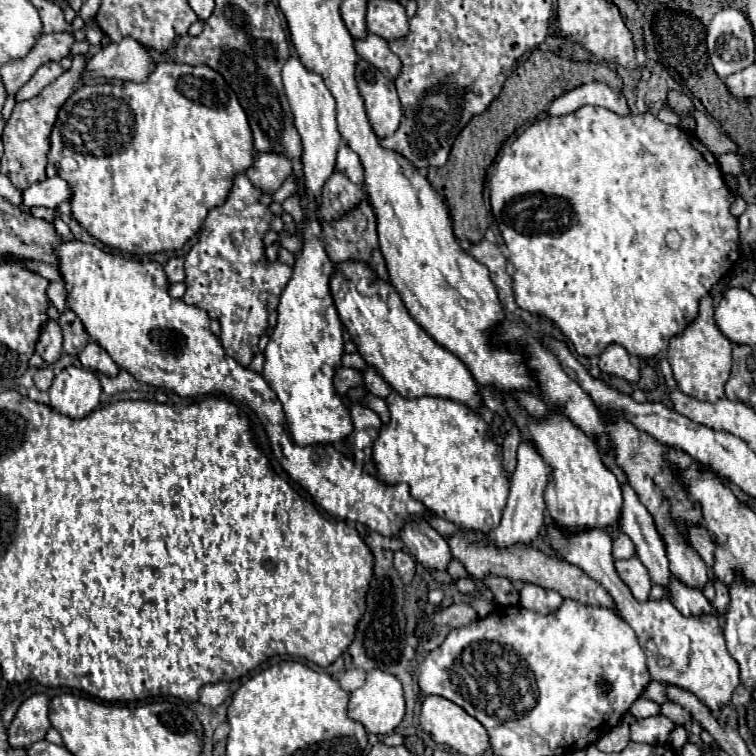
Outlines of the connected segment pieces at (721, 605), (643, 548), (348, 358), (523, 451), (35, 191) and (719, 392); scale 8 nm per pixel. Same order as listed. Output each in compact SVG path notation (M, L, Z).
M715 580L715 590L717 590L717 598L715 598L715 602L713 602L713 606L717 608L717 612L721 614L721 616L725 616L727 614L727 610L729 610L729 590L727 590L727 586L723 586L721 582L717 582Z
M621 484L621 492L625 500L621 514L621 532L625 532L635 544L635 556L647 566L651 582L663 586L663 582L667 582L669 562L653 518L629 484Z
M355 352L355 354L345 354L345 356L343 356L343 366L345 366L345 368L359 370L359 372L365 372L365 370L367 370L365 360L363 360L357 352Z
M521 440L517 450L517 468L511 478L511 490L507 498L507 506L503 510L501 524L489 532L489 538L499 548L513 546L515 542L533 542L539 534L539 528L543 524L543 512L545 512L545 488L549 484L549 478L553 474L553 468L543 460L543 456L537 452L535 444L531 440Z
M53 176L53 178L45 178L43 182L35 182L29 188L25 188L21 198L27 208L45 206L45 208L53 210L61 202L67 202L71 198L71 188L67 186L67 182L63 178Z
M705 296L701 300L699 316L685 328L685 332L671 338L667 360L673 368L673 376L677 380L679 390L683 390L685 394L705 402L715 402L723 396L723 388L729 380L733 364L732 343L727 336L723 336L723 332L715 324L711 296Z

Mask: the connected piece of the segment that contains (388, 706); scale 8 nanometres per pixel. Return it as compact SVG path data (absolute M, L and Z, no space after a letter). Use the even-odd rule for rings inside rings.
M379 668L367 672L367 682L361 688L351 692L349 716L353 720L361 722L367 728L367 732L373 732L379 736L391 734L405 716L405 698L403 698L403 688L401 688L401 682L397 680L397 676L387 674Z

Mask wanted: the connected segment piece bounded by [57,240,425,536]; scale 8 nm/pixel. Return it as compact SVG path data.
M61 240L61 244L57 246L57 268L67 290L67 310L73 310L81 318L81 324L91 340L107 350L119 368L127 370L139 382L173 390L179 396L197 398L203 394L223 394L231 400L247 404L261 420L277 462L299 486L303 486L311 494L315 504L325 512L345 520L361 522L383 536L395 536L395 530L399 530L399 518L407 518L407 514L419 514L421 518L425 514L425 506L409 494L407 484L385 484L379 478L361 472L363 468L359 464L351 462L331 444L313 444L303 448L297 446L291 440L287 422L281 414L283 408L275 398L275 392L267 386L261 374L239 366L231 356L225 354L219 336L215 336L209 328L209 314L205 310L169 296L169 280L159 262L121 258L103 252L93 244L79 240Z

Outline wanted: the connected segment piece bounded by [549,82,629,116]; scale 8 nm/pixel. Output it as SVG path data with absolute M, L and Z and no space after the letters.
M589 82L589 84L581 84L569 92L565 92L563 96L559 96L551 108L549 114L551 116L561 116L561 114L571 114L577 108L585 106L585 104L593 104L593 106L603 106L607 110L613 110L617 114L629 114L625 96L619 90L609 88L607 84L601 82Z

